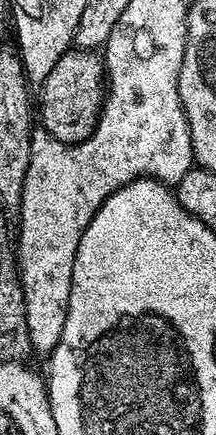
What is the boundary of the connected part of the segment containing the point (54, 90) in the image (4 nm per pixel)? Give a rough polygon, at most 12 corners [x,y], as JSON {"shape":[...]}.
{"shape":[[70,49],[40,80],[39,123],[81,143],[101,118],[104,58]]}

